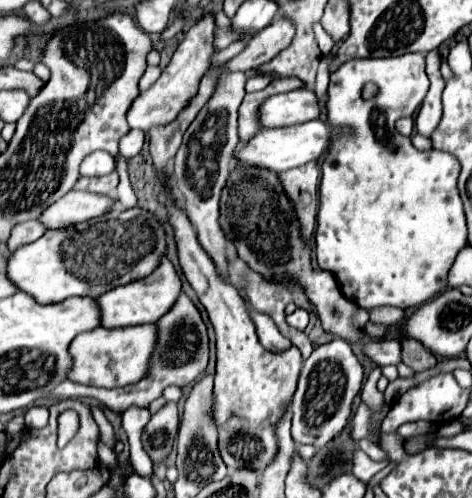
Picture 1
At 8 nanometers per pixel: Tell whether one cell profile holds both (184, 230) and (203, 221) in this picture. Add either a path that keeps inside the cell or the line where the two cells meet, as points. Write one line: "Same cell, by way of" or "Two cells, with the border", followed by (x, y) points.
Two cells, with the border (182, 206), (191, 224), (195, 226), (201, 248), (211, 257), (219, 276), (224, 277), (226, 281), (229, 280)

